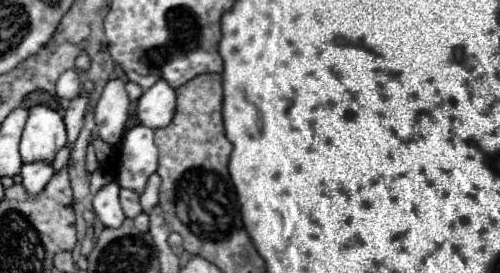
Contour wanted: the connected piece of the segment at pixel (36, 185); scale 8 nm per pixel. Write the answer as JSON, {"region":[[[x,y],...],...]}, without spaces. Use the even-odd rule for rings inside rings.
{"region":[[[26,163],[24,167],[22,167],[22,185],[24,185],[24,189],[26,189],[26,193],[28,193],[28,197],[38,197],[42,191],[44,191],[44,187],[48,185],[48,181],[52,179],[52,175],[54,175],[54,169],[52,169],[52,165],[48,165],[48,167],[44,167],[44,163]]]}

